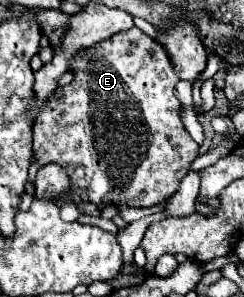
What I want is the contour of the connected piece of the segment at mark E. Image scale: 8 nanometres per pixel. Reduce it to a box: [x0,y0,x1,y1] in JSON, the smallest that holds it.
[34,27,198,217]

